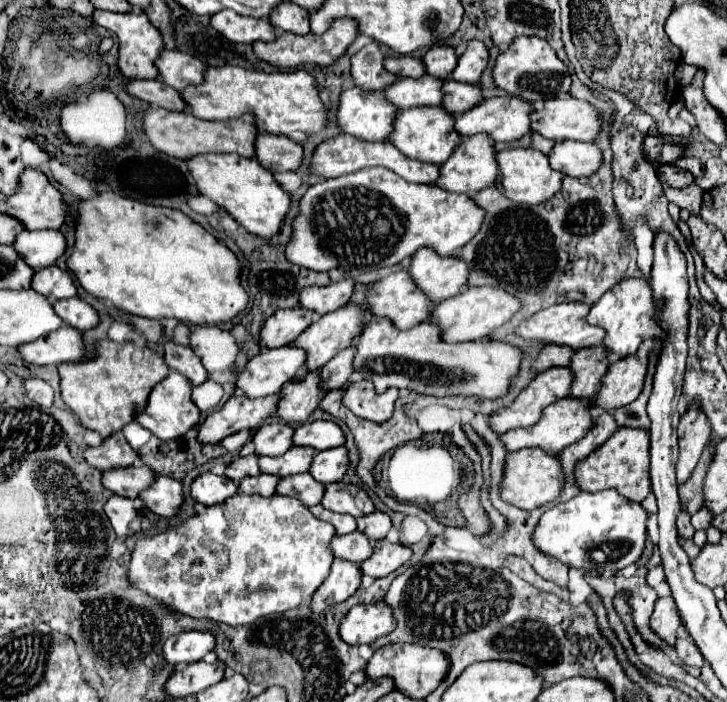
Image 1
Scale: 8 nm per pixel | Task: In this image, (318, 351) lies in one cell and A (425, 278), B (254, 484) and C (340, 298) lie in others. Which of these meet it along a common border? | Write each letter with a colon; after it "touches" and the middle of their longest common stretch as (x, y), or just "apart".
A: apart
B: apart
C: touches (334, 310)

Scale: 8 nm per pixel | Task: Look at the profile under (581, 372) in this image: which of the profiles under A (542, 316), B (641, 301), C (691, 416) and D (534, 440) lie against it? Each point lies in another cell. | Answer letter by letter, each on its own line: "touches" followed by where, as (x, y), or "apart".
A: touches (587, 348)
B: touches (605, 350)
C: apart
D: touches (579, 398)

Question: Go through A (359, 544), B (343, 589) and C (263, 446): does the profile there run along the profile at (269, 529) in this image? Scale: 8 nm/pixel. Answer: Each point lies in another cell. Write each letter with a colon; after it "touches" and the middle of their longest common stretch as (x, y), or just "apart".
A: touches (330, 548)
B: touches (323, 581)
C: apart

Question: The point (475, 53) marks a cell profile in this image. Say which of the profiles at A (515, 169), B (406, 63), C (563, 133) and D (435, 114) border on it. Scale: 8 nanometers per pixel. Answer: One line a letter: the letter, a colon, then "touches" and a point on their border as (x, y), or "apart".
A: apart
B: apart
C: apart
D: apart

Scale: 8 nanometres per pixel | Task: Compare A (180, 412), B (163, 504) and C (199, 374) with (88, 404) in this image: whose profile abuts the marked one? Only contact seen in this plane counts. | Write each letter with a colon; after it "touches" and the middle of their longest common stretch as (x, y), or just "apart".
A: touches (148, 395)
B: apart
C: touches (165, 363)

